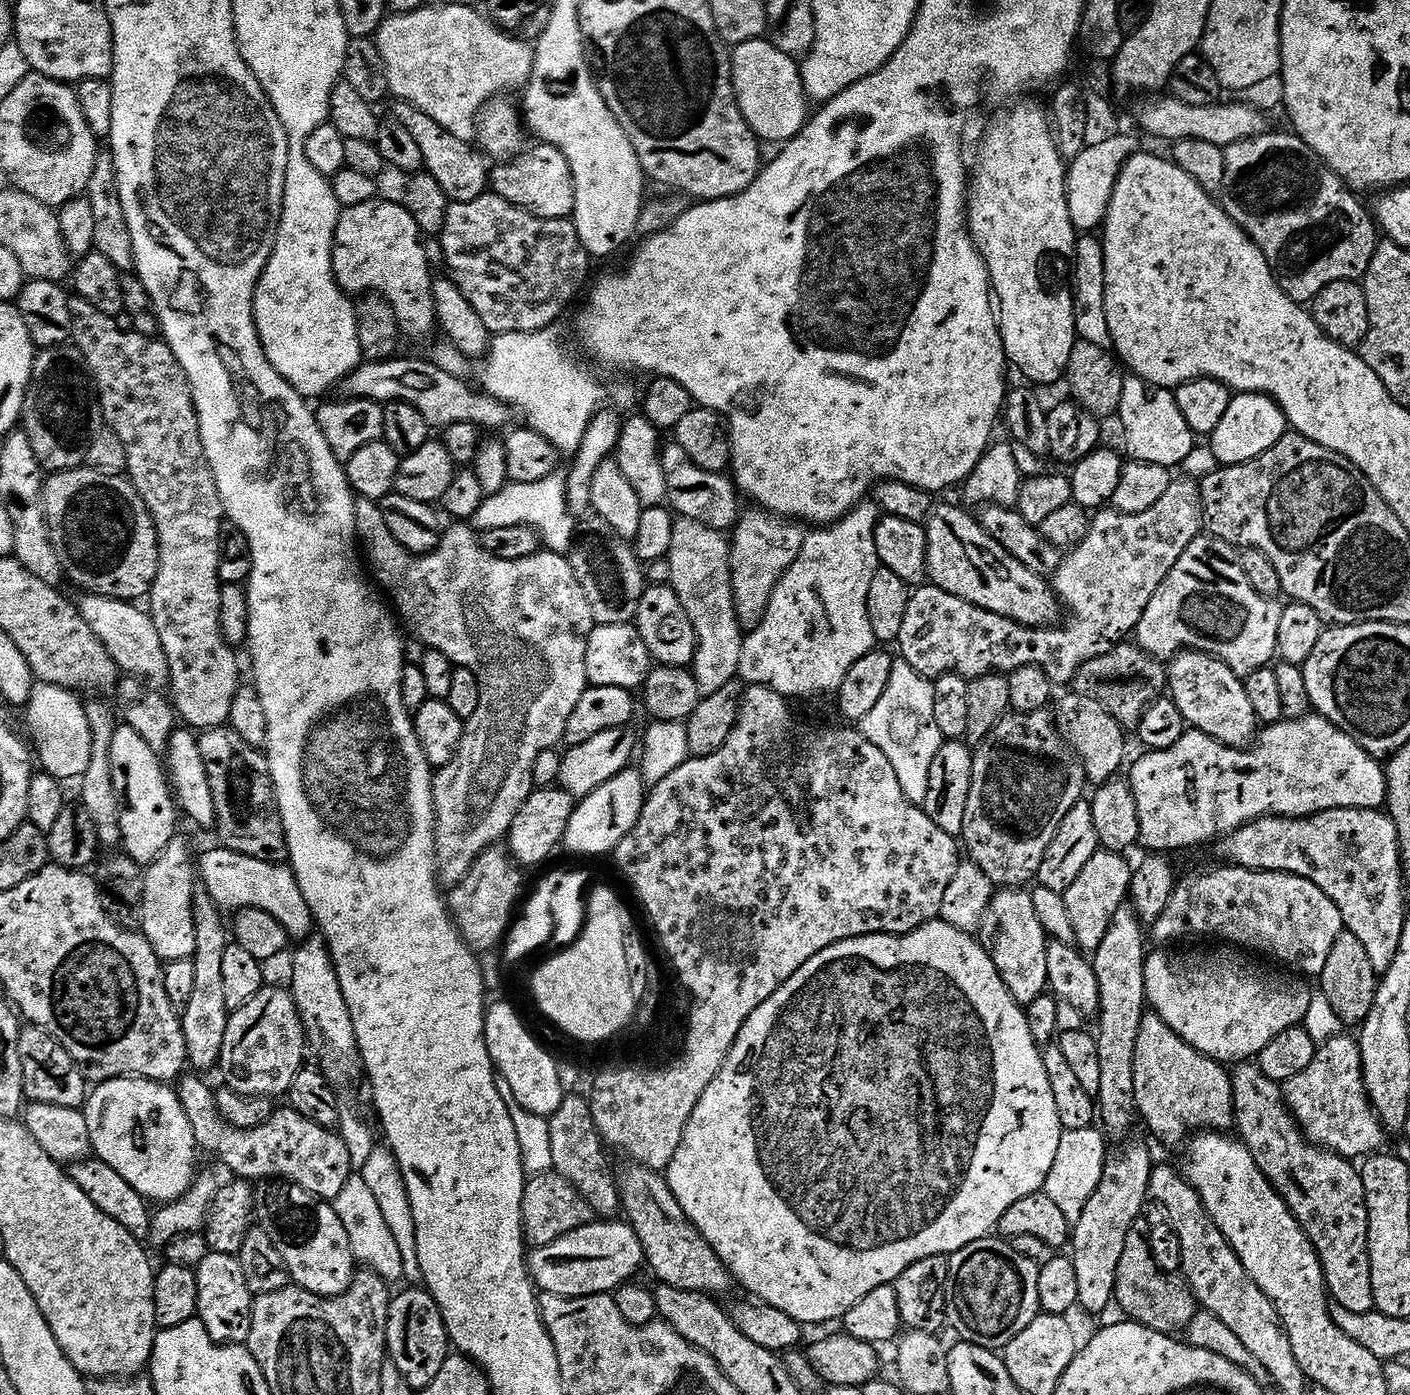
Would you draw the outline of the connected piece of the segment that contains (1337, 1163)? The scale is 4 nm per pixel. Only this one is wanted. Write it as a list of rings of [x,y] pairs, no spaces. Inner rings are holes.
[[[1237,1063],[1230,1075],[1234,1090],[1235,1131],[1316,1247],[1331,1299],[1354,1314],[1373,1311],[1376,1302],[1374,1282],[1370,1280],[1368,1207],[1361,1169],[1329,1148],[1313,1144],[1304,1135],[1284,1101],[1283,1087],[1266,1078],[1259,1063]]]

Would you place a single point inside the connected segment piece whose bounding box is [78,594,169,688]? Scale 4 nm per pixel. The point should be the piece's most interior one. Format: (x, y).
(129, 634)

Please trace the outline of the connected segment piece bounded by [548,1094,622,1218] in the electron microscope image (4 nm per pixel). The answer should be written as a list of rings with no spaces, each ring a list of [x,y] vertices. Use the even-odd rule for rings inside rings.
[[[565,1095],[562,1106],[558,1106],[556,1113],[548,1120],[550,1126],[550,1150],[554,1150],[553,1169],[569,1180],[590,1202],[593,1213],[600,1218],[616,1218],[621,1215],[620,1185],[617,1173],[612,1173],[608,1165],[609,1153],[600,1138],[600,1132],[592,1117],[592,1106],[587,1099],[580,1096]]]

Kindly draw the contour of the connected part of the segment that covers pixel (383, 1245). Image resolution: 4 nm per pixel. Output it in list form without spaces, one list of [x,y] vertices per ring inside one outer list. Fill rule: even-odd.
[[[353,1174],[346,1186],[342,1186],[342,1194],[334,1201],[338,1218],[342,1218],[342,1226],[346,1226],[346,1238],[350,1238],[352,1255],[365,1269],[371,1270],[384,1280],[395,1282],[405,1279],[402,1254],[398,1250],[398,1242],[394,1242],[394,1234],[390,1234],[390,1226],[386,1226],[386,1218],[382,1218],[382,1210],[374,1198],[374,1193],[366,1187],[366,1182],[358,1174]]]

